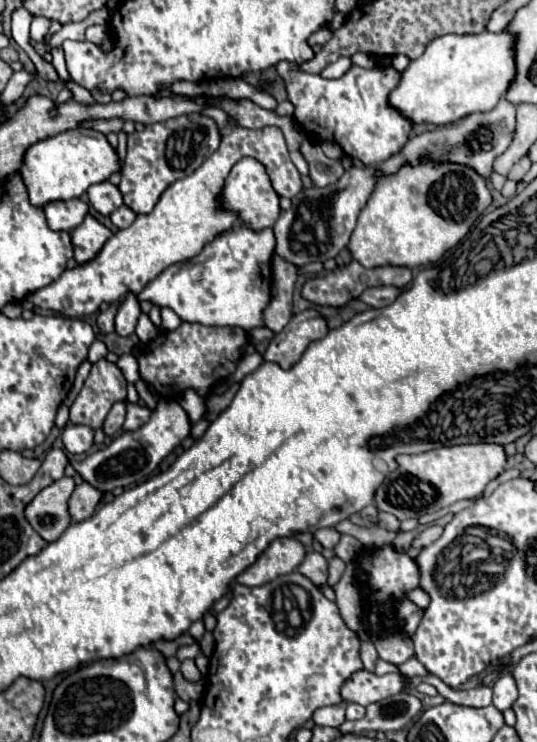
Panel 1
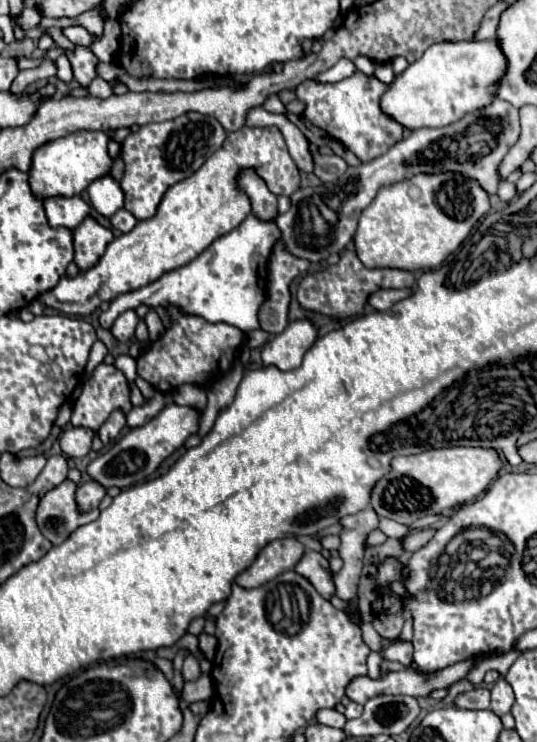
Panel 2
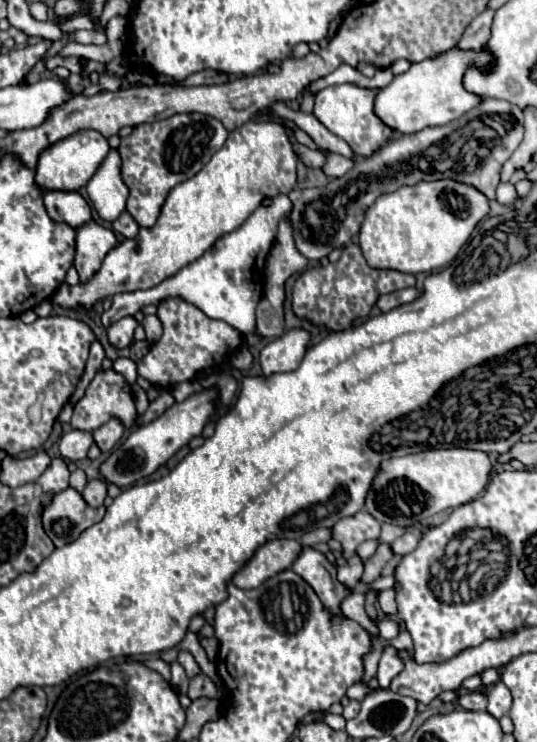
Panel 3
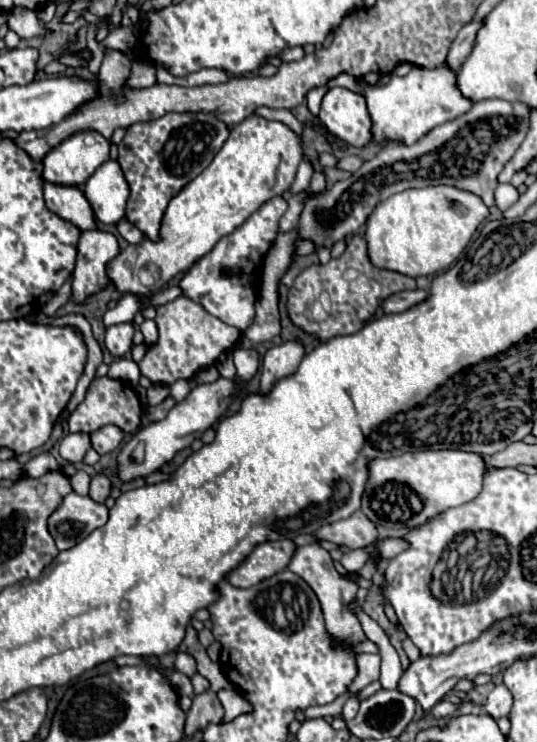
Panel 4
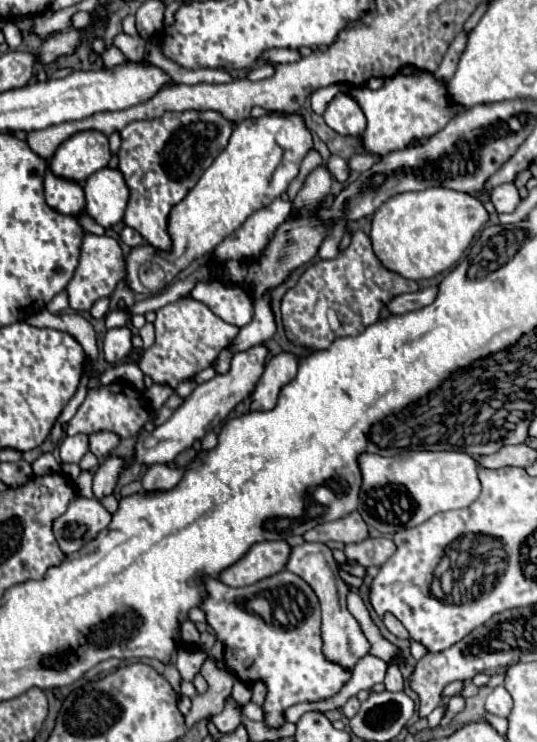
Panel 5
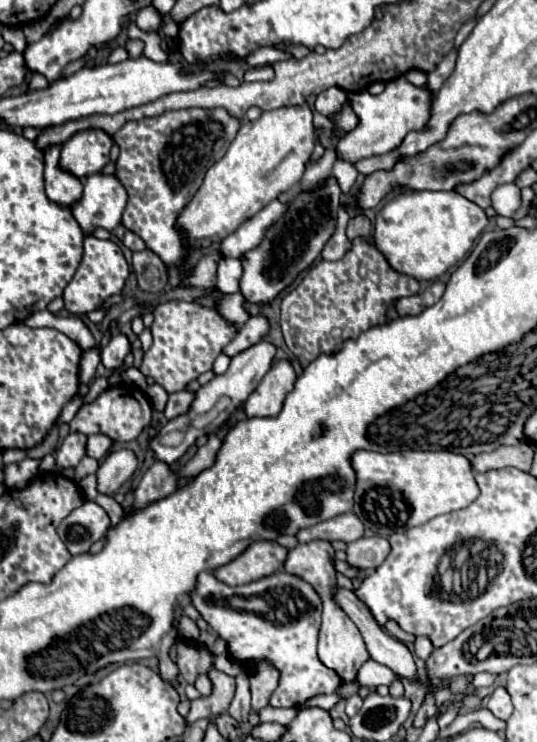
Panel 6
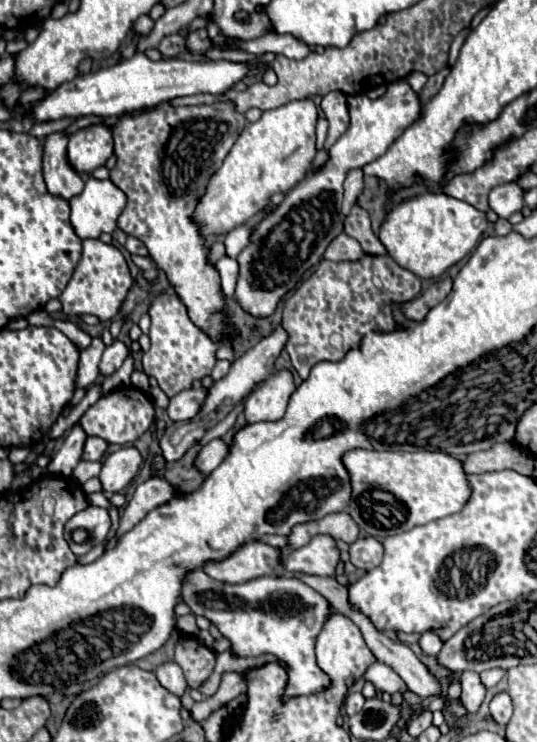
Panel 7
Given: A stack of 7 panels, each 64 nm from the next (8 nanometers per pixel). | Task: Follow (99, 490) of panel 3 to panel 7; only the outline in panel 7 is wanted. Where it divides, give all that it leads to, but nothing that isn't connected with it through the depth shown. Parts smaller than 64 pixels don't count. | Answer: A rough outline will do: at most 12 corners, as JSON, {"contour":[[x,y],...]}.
{"contour":[[132,446],[108,454],[98,476],[116,494],[136,476],[142,456]]}

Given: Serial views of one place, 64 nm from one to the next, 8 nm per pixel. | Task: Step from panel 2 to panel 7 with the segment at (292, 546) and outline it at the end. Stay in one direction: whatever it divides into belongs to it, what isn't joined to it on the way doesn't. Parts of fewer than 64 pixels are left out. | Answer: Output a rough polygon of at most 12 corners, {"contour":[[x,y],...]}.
{"contour":[[246,542],[204,572],[226,584],[268,576],[282,550]]}

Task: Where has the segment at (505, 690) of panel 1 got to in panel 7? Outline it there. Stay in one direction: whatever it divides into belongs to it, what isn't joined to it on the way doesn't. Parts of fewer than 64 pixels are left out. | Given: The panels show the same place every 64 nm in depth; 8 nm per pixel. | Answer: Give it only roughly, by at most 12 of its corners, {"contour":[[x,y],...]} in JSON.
{"contour":[[498,692],[490,702],[490,714],[496,724],[508,724],[512,700]]}

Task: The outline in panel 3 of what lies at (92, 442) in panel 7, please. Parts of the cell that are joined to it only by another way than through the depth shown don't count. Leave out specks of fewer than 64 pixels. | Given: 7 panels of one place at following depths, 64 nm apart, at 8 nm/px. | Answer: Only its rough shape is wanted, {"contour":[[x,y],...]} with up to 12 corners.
{"contour":[[112,418],[98,430],[94,440],[108,452],[122,438],[124,426]]}

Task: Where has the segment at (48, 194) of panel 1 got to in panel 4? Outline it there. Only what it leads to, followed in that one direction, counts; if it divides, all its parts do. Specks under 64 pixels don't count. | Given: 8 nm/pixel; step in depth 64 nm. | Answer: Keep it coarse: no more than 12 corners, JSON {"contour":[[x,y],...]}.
{"contour":[[78,132],[42,158],[42,178],[80,186],[110,158],[110,142]]}

